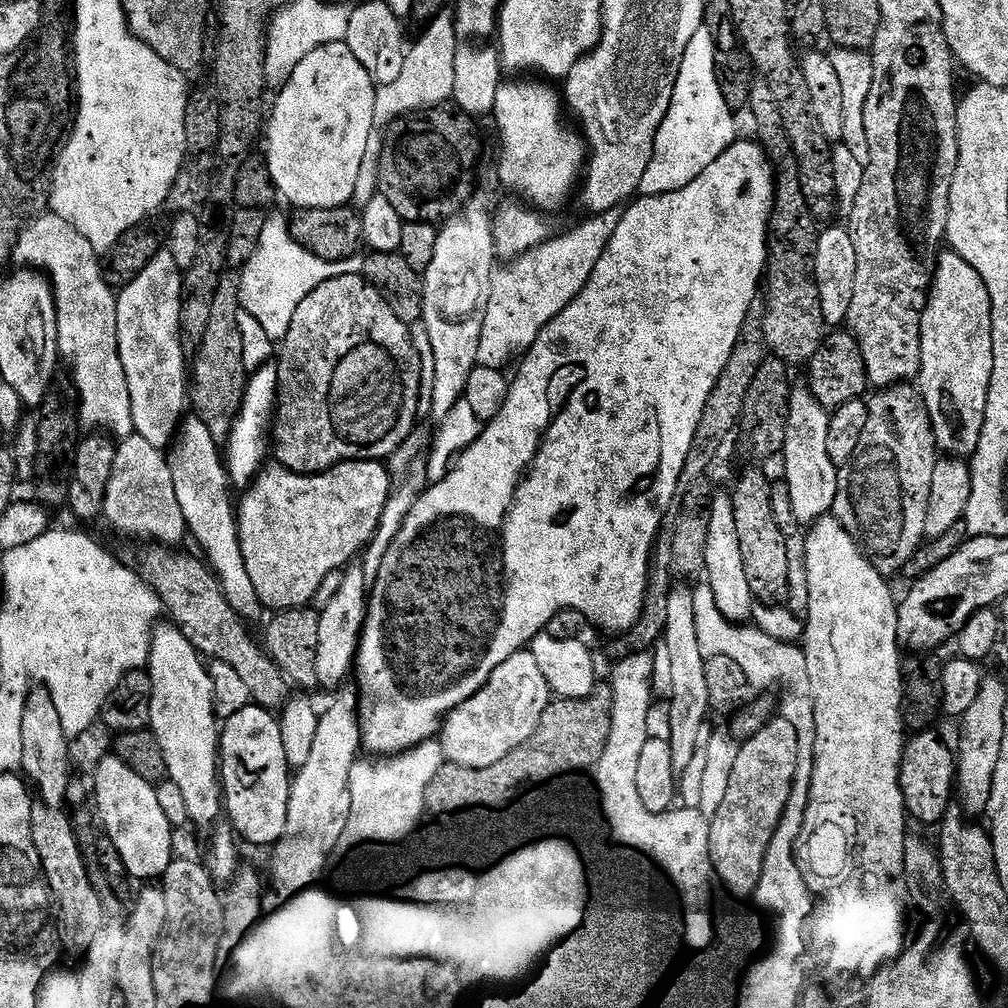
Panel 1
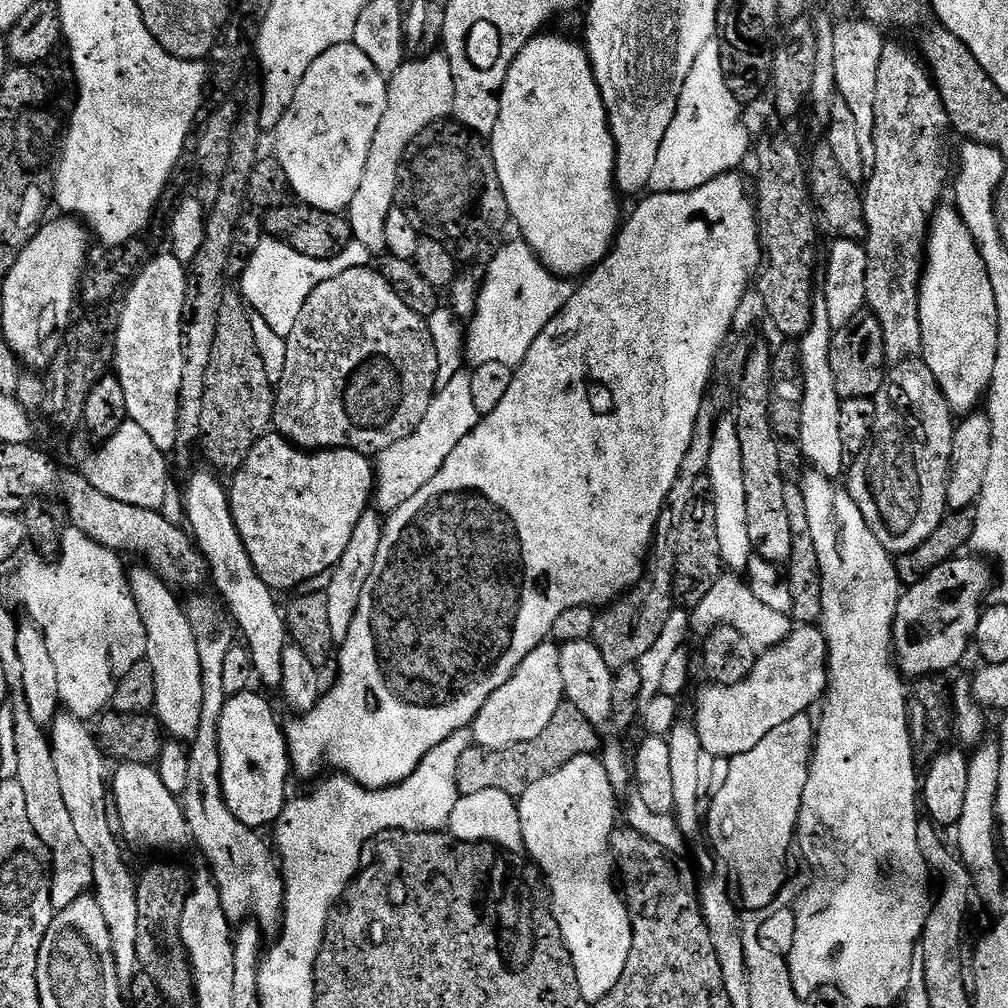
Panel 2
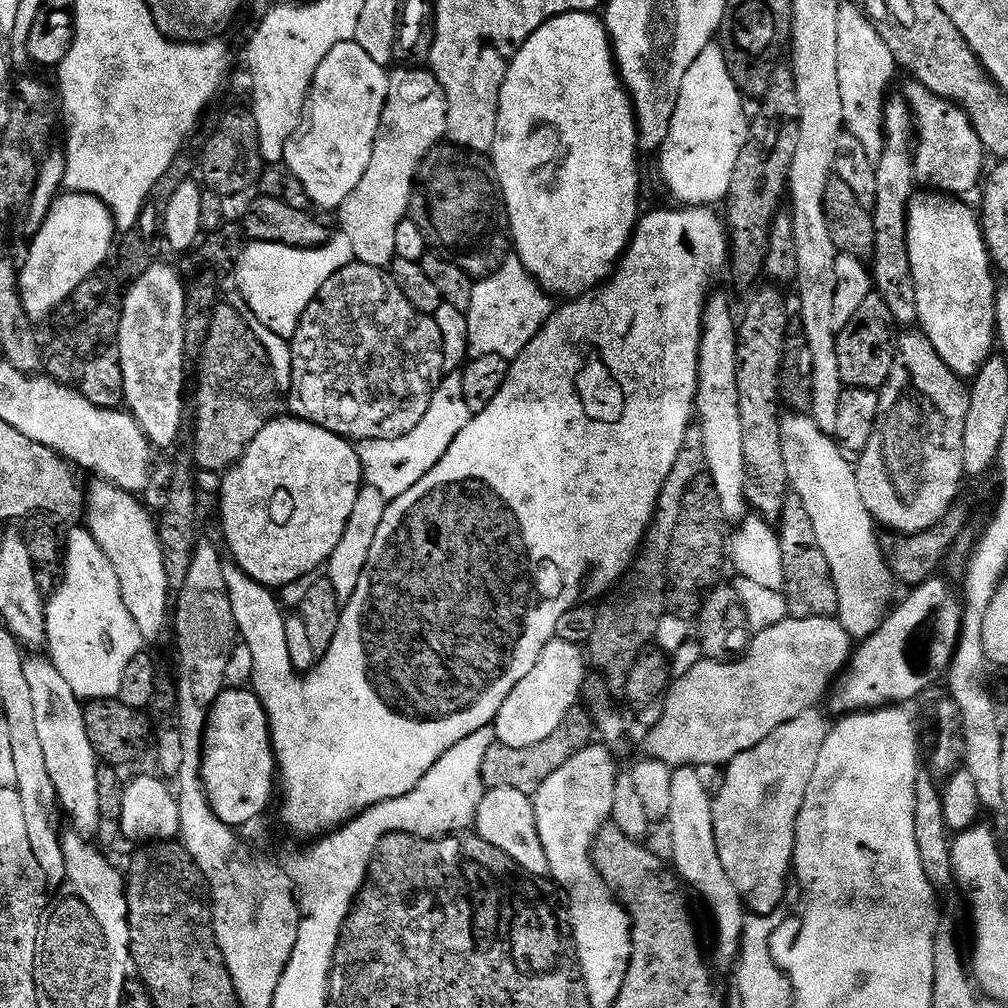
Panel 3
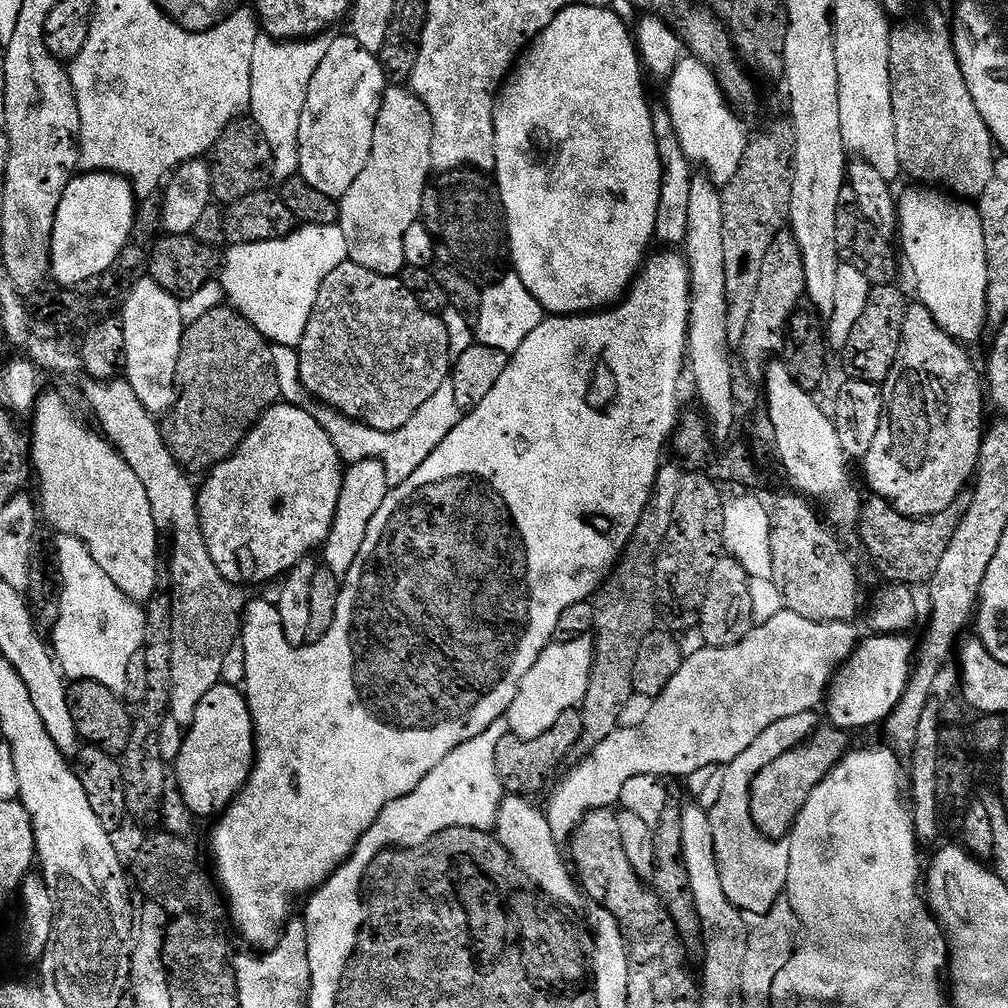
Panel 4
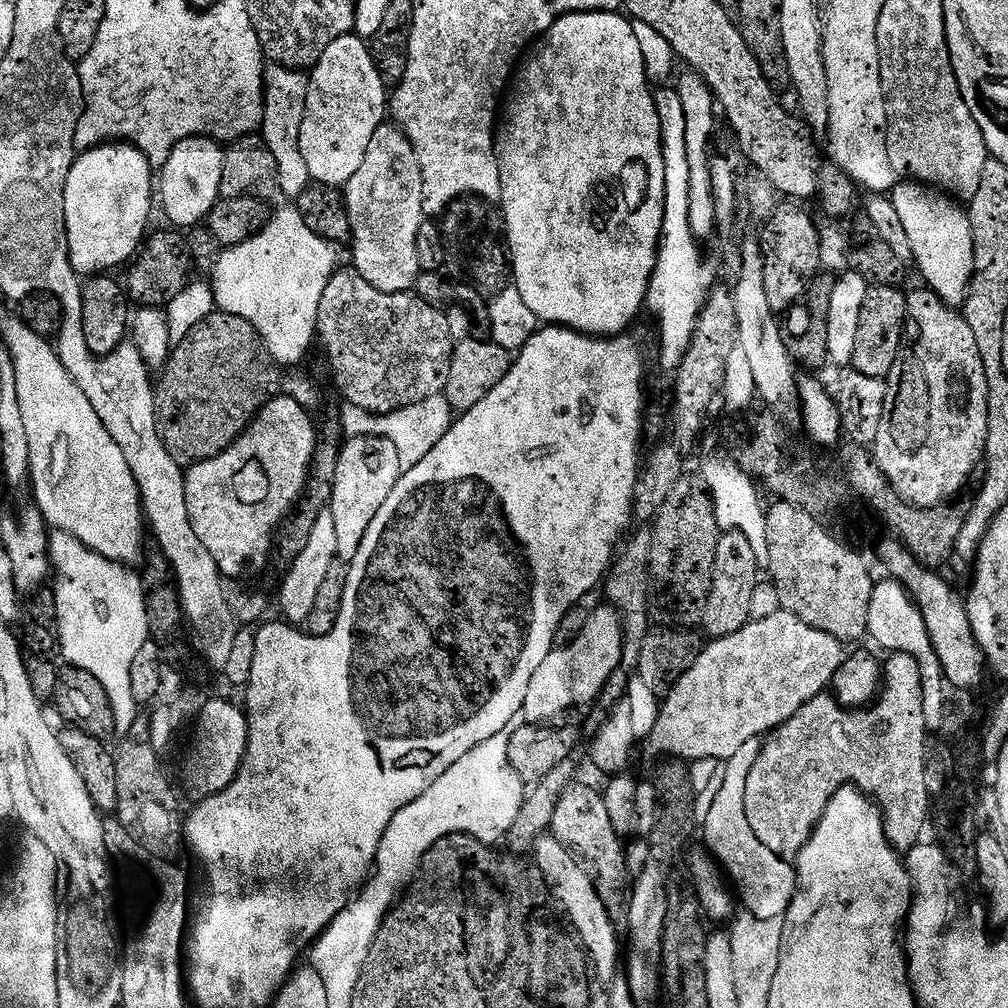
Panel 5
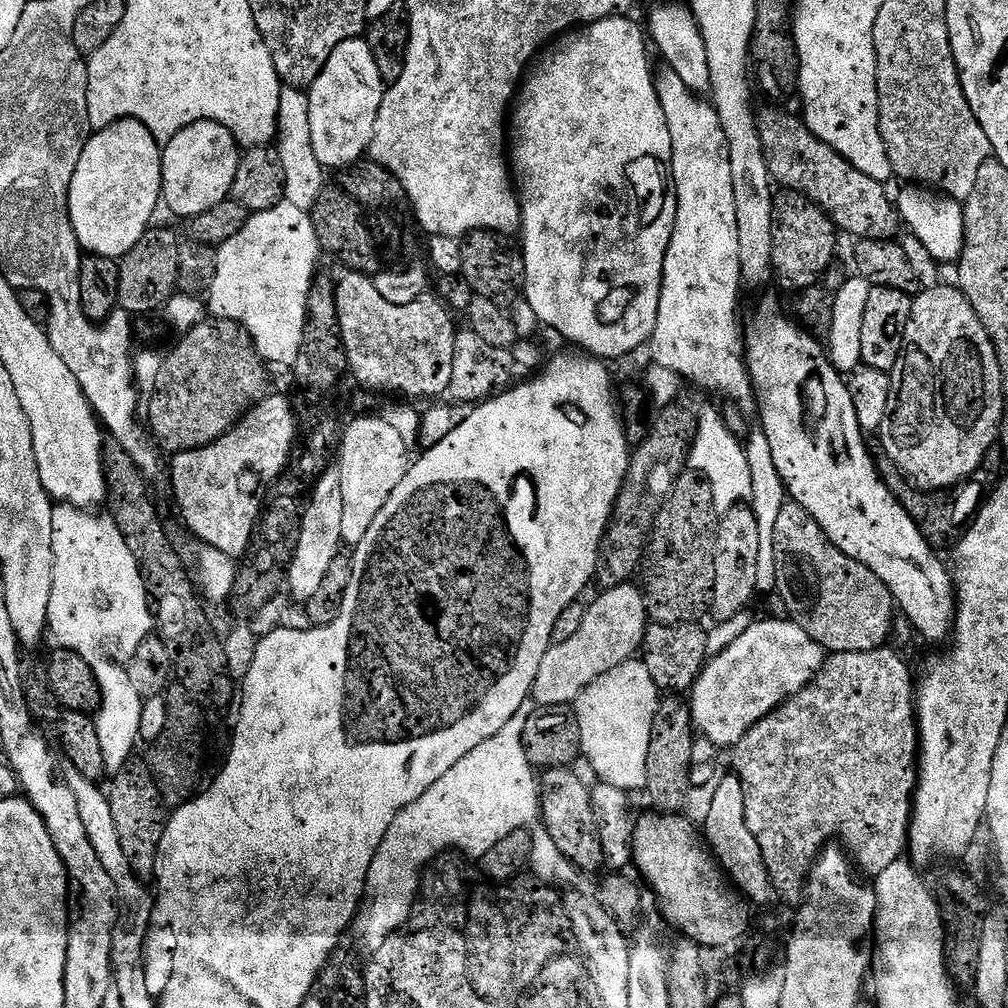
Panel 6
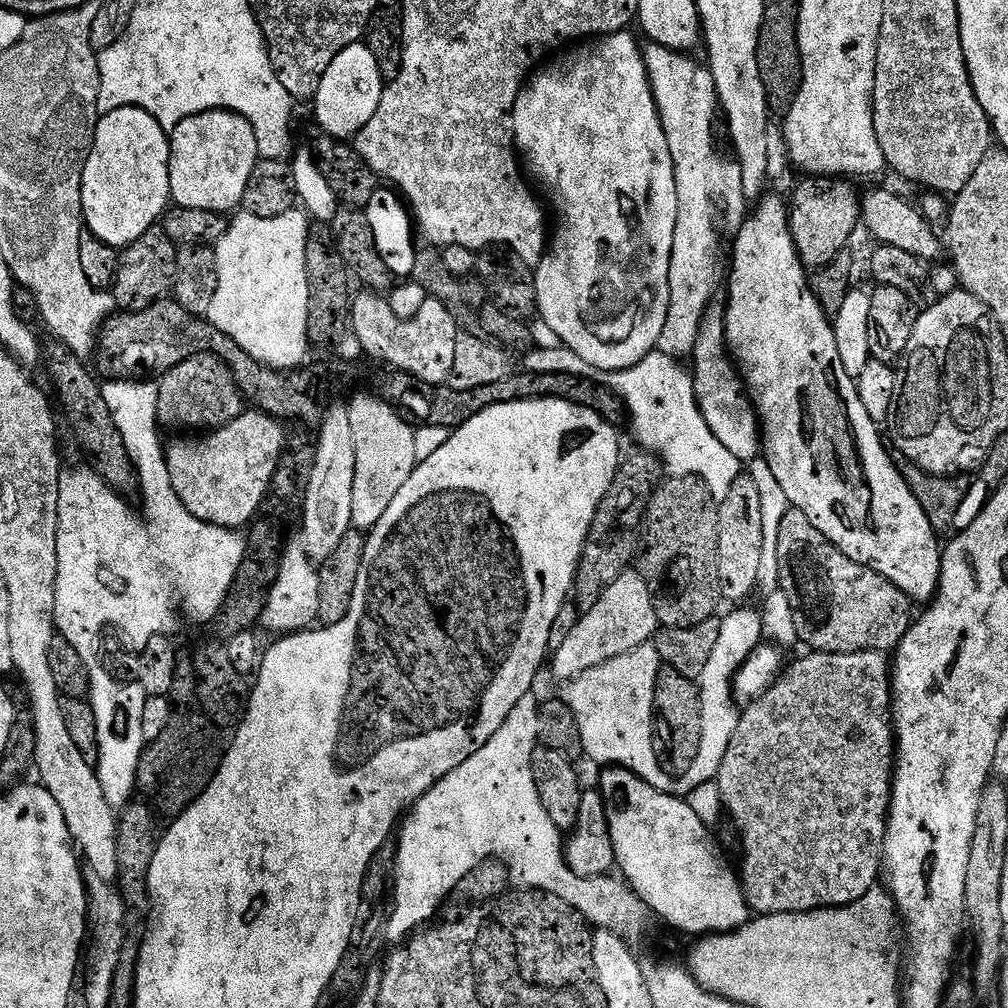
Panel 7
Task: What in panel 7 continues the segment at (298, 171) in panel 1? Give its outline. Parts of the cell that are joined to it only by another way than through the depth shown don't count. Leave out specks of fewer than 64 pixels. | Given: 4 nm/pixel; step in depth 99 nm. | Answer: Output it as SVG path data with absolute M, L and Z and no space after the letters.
M352 44L342 50L342 54L330 62L330 70L322 74L322 86L318 86L318 94L314 97L319 131L325 136L335 136L341 142L356 137L366 122L377 119L384 103L385 87L378 62L374 62L374 54L370 54L367 44Z

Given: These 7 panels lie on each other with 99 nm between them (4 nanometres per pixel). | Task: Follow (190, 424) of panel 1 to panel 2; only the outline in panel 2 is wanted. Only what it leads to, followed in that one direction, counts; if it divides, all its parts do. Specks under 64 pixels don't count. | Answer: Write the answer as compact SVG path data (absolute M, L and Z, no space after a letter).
M193 471L187 477L188 489L184 492L184 512L188 515L187 527L190 535L200 549L210 569L211 583L216 583L219 599L229 617L234 621L242 640L248 643L248 652L252 655L252 664L264 684L273 690L279 689L282 682L280 650L282 639L276 628L268 628L268 596L270 590L257 576L250 562L250 554L234 526L232 507L228 501L228 488L215 480L211 471Z

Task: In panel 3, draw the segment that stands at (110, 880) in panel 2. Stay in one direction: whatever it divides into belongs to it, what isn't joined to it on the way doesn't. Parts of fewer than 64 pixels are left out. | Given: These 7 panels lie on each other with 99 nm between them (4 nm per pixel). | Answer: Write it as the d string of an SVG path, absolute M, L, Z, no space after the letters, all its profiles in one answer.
M40 654L29 655L24 661L24 673L26 674L26 682L30 686L38 739L42 742L42 755L46 757L46 770L50 770L50 782L54 782L56 799L63 815L65 812L76 823L74 828L79 835L92 838L95 837L99 828L98 761L94 746L90 746L90 734L86 734L84 704L76 697L74 690L70 690L66 678L62 678L62 674L58 674L51 659L41 656Z

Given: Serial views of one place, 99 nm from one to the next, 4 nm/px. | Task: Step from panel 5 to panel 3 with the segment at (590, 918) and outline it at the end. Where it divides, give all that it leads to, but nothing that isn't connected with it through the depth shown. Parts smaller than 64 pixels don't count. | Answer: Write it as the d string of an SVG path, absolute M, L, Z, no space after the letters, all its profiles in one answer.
M510 786L488 788L476 811L474 832L486 842L490 842L490 846L501 848L515 864L522 866L522 870L532 876L548 876L546 852L542 850L542 840L538 838L532 796L529 793L510 790Z

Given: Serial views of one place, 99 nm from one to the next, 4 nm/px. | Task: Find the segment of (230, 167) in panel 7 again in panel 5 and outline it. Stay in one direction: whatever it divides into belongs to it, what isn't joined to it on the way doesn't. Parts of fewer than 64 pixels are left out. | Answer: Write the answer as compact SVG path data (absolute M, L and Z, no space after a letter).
M191 136L174 146L170 158L158 172L158 204L164 207L164 216L173 229L191 230L207 221L212 207L221 199L224 154L221 141L210 136Z

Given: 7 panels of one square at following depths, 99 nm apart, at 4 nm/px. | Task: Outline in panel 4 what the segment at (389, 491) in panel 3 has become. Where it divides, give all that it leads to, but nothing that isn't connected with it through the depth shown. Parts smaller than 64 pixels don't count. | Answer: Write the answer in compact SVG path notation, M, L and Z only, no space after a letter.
M449 382L438 386L438 391L425 402L423 406L418 406L418 410L402 426L393 432L379 432L373 428L367 428L365 424L360 424L356 420L351 420L349 416L343 416L335 408L327 406L316 406L311 409L312 416L326 430L330 442L334 442L334 450L338 450L341 461L345 465L351 466L363 460L380 460L388 475L389 485L395 486L406 482L438 446L458 426L462 418L462 409L454 399L454 386Z

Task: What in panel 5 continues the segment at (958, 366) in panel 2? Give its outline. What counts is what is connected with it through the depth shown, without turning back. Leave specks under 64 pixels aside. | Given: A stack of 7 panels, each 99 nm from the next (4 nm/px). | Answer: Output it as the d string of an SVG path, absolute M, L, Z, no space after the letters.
M900 182L892 189L890 199L894 202L894 210L902 218L902 227L910 234L910 246L914 250L915 267L920 267L924 275L923 283L953 306L963 305L968 297L968 288L972 285L974 270L974 238L972 223L967 211L953 197L919 182Z

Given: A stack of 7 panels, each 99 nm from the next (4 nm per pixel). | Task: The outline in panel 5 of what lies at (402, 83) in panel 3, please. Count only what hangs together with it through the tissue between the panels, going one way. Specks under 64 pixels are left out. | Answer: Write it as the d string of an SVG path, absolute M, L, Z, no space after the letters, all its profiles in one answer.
M385 122L378 126L378 130L374 130L374 138L370 142L370 150L366 154L366 158L362 161L362 167L358 170L358 174L354 174L354 178L350 178L348 184L343 185L342 193L344 204L348 210L350 230L352 231L350 239L350 247L352 246L352 260L355 271L362 274L362 278L366 278L366 282L370 282L370 286L374 286L374 290L382 290L386 294L398 294L399 292L412 292L415 289L421 269L418 254L418 238L419 227L426 221L426 213L424 210L424 179L422 178L422 166L420 165L420 153L412 144L412 140L404 132L403 128L392 122Z

